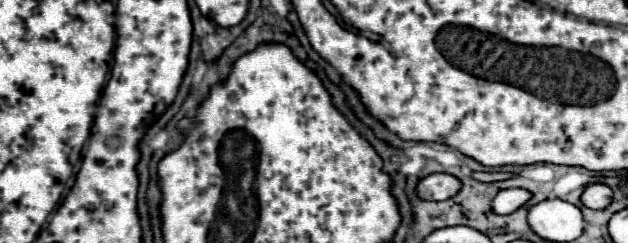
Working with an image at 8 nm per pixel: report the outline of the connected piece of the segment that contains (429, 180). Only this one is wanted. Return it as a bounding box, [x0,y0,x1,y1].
[416,174,462,200]

